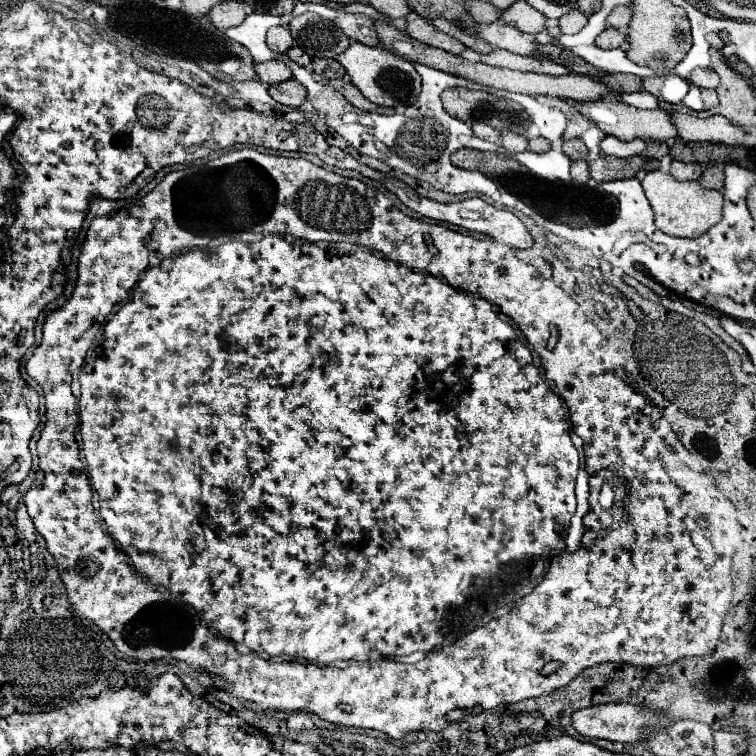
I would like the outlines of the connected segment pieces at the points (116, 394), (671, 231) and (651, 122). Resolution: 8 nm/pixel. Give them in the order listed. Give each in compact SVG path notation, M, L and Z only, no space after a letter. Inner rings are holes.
M241 148L241 150L233 150L233 152L227 152L227 154L223 154L223 156L219 156L219 158L215 158L215 160L211 160L211 162L207 162L207 164L203 164L203 166L189 166L189 168L183 168L183 170L177 170L177 172L171 172L171 174L167 174L167 176L165 176L165 178L163 178L163 180L161 180L161 182L159 182L159 184L157 184L157 188L155 188L155 190L151 190L151 192L149 192L149 194L147 194L147 196L143 196L143 198L141 198L141 202L139 202L139 206L131 206L131 208L125 208L125 210L119 210L119 212L117 212L117 214L115 214L115 216L101 216L101 218L95 218L95 220L93 220L93 222L91 222L91 226L89 226L89 230L87 230L87 236L85 236L85 242L83 242L83 244L81 244L81 254L79 254L79 264L77 264L77 284L75 284L75 290L73 290L73 294L71 294L71 298L69 298L69 300L67 300L67 302L65 302L65 304L63 304L63 306L61 306L61 308L57 308L57 310L53 310L53 312L51 312L51 314L49 314L49 316L47 316L47 320L45 320L45 324L43 324L43 342L41 342L41 346L39 346L39 348L35 348L35 352L33 352L33 356L31 356L31 358L29 358L29 360L27 360L27 364L25 364L25 368L27 368L27 374L29 374L29 376L31 376L31 378L33 378L33 380L37 380L37 382L39 382L39 386L41 386L41 388L43 388L43 394L45 394L45 408L47 408L47 412L45 412L45 416L47 416L47 420L45 420L45 428L43 428L43 432L41 432L41 438L39 438L39 442L37 442L37 452L39 452L39 470L41 470L41 472L43 472L43 484L41 484L41 489L30 489L30 490L28 490L28 491L27 491L27 494L25 494L25 506L27 506L27 512L29 512L29 516L31 516L31 520L33 520L33 524L35 524L35 528L37 528L37 530L39 530L39 534L41 534L41 536L43 536L43 538L45 538L45 542L47 542L47 550L49 550L49 552L51 552L51 554L53 554L53 556L55 556L55 560L57 560L57 568L59 568L59 574L61 574L61 580L63 580L63 584L65 584L65 588L67 588L67 596L69 596L69 602L71 602L71 606L73 606L73 612L75 612L75 614L77 614L77 616L83 616L83 618L87 618L87 620L91 620L91 622L95 622L95 624L97 624L97 626L99 626L99 628L101 628L101 630L103 630L103 632L105 632L105 634L107 634L107 636L109 636L109 638L111 638L111 642L113 642L113 644L115 644L115 648L117 648L117 650L119 650L119 652L123 652L123 654L125 654L125 656L129 656L129 658L133 658L133 660L143 660L143 662L149 662L149 660L159 660L159 658L175 658L175 660L183 660L183 662L187 662L187 664L189 664L189 666L193 666L193 668L203 668L203 670L207 670L207 672L215 672L215 674L223 674L223 676L225 676L225 678L227 678L227 680L229 680L229 682L231 682L231 694L233 694L233 696L237 696L237 698L241 698L241 700L249 700L249 702L255 702L255 704L257 704L257 706L261 706L261 708L273 708L273 710L303 710L303 712L311 712L311 714L317 714L317 716L319 716L319 718L323 718L323 720L327 720L327 722L333 722L333 724L343 724L343 726L357 726L357 728L371 728L371 730L379 730L379 732L385 732L385 734L389 734L389 736L391 736L391 738L403 738L403 734L407 734L407 732L413 732L413 730L433 730L433 732L439 732L439 730L441 730L441 728L443 728L443 726L445 726L445 714L447 714L447 712L449 712L449 710L455 710L455 708L463 708L463 710L471 710L471 708L483 708L483 710L491 710L491 708L495 708L495 706L499 706L499 704L511 704L511 702L519 702L519 700L525 700L525 698L537 698L537 696L541 696L541 694L549 694L549 692L553 692L553 690L555 690L555 688L561 688L561 686L565 686L565 684L567 684L567 682L571 682L571 680L573 680L573 678L575 678L575 676L577 676L577 674L579 674L579 672L583 672L583 670L585 670L585 668L589 668L589 666L595 666L595 664L601 664L601 662L627 662L627 664L633 664L633 666L645 666L645 668L651 668L651 666L667 666L667 664L673 664L673 662L675 662L675 660L679 660L679 658L683 658L683 644L715 644L715 646L717 646L717 642L719 642L719 636L721 636L721 626L723 626L723 618L725 618L725 614L727 614L727 612L729 612L729 606L731 606L731 592L733 592L733 584L731 584L731 576L729 576L729 572L731 572L731 558L733 558L733 552L735 552L735 542L737 542L737 538L739 538L739 532L741 532L741 526L739 526L739 522L737 522L737 508L735 508L735 506L733 506L733 502L731 502L731 500L727 500L727 498L725 498L725 494L723 494L723 492L721 492L721 490L719 490L719 488L717 488L717 484L715 484L715 480L713 480L713 476L709 476L709 474L707 474L707 466L709 466L709 462L705 462L705 458L703 458L703 456L695 456L695 454L691 454L691 452L689 452L689 450L687 450L687 448L683 448L683 444L681 444L681 442L679 442L679 438L677 438L677 434L675 434L675 432L673 432L673 428L671 428L671 424L669 424L669 422L667 422L667 420L665 420L665 416L663 416L663 412L661 412L661 410L659 410L659 408L657 408L657 406L655 406L655 408L652 408L652 409L651 409L651 412L649 412L649 416L645 416L645 406L647 406L647 403L648 403L648 402L649 402L649 400L647 400L647 396L643 396L643 394L641 394L641 392L639 392L639 388L637 388L637 384L635 384L635 380L633 380L633 376L631 376L631 374L629 374L629 372L627 372L627 366L625 366L625 356L623 356L623 354L621 354L621 352L619 352L619 350L615 350L615 348L613 348L613 346L611 346L611 344L609 344L609 342L607 342L607 338L605 338L605 336L603 336L603 334L601 334L601 332L599 332L599 328L597 328L597 326L595 326L595 322L593 322L593 320L591 320L591 316L589 316L589 296L587 296L587 306L581 306L581 304L577 304L577 302L575 302L575 300L573 300L573 298L571 298L571 296L567 296L567 294L565 294L565 292L563 292L563 290L561 290L561 288L559 288L559 286L557 286L557 284L555 284L555 282L551 282L551 280L549 280L549 278L548 278L548 279L547 279L547 278L543 278L543 276L539 276L539 272L537 272L537 270L535 270L535 268L533 268L533 266L529 266L529 264L525 264L525 262L521 262L521 260L519 260L519 256L517 256L517 250L527 250L527 249L517 249L517 248L513 248L513 247L511 247L511 246L503 246L503 244L501 244L501 242L497 242L497 240L496 240L496 241L494 241L494 240L493 240L493 239L492 239L492 238L491 238L491 239L490 239L490 240L475 240L475 238L473 238L473 236L465 236L465 234L459 234L459 232L453 232L453 230L447 230L447 228L433 228L433 226L431 226L431 224L425 224L425 222L421 222L421 220L415 220L415 218L411 218L411 216L407 216L407 214L403 214L403 212L401 212L401 210L399 210L399 208L395 208L395 206L393 206L393 204L391 204L391 200L389 200L389 198L387 198L387 196L383 196L383 194L381 194L381 192L377 192L377 194L375 194L375 196L369 196L369 194L367 194L367 190L369 190L369 186L367 186L367 184L363 184L363 182L361 182L361 180L355 180L355 178L345 178L345 176L339 176L339 174L335 174L335 172L329 172L329 170L323 170L323 168L319 168L319 166L315 166L315 164L311 164L311 162L309 162L309 160L303 160L303 158L285 158L285 156L273 156L273 154L263 154L263 152L257 152L257 150L255 150L255 148ZM279 234L289 234L289 236L295 236L295 238L301 238L301 240L295 240L295 242L287 242L287 240L285 240L285 239L284 239L284 238L279 238ZM311 242L353 242L353 244L363 244L363 246L369 246L369 248L371 248L371 250L379 250L379 252L381 252L381 254L383 254L383 256L385 256L385 258L379 258L379 256L375 256L375 254L373 254L373 252L371 252L371 250L367 250L367 248L355 248L355 246L353 246L353 248L345 248L345 246L339 246L339 244L314 244L314 243L311 243ZM149 251L151 251L151 252L150 252L150 253L154 253L154 254L152 254L152 255L153 255L153 257L152 257L152 260L153 260L153 259L154 259L154 260L155 260L155 259L157 259L157 260L158 260L158 257L159 257L159 259L160 259L160 260L161 260L161 264L159 264L159 266L154 266L154 265L156 265L156 262L152 262L152 263L151 263L151 265L153 265L153 266L150 266L150 265L149 265L149 262L147 262L147 256L149 256ZM117 304L121 304L121 308L119 308L119 310L117 310L117 312L115 312L115 316L113 316L113 318L111 318L111 320L109 320L109 322L107 322L107 324L105 324L105 323L103 323L103 322L105 322L105 320L108 320L108 317L107 317L107 316L109 316L109 314L111 314L111 312L113 312L113 308L115 308L115 306L117 306ZM493 304L497 304L497 306L499 306L499 308L501 308L501 312L503 312L503 314L507 314L507 316L509 316L509 318L513 318L513 322L515 322L515 324L517 324L517 326L519 326L519 330L521 330L521 332L523 332L523 336L525 336L525 338L527 338L527 342L529 342L529 344L531 344L531 346L533 346L533 350L535 350L535 352L537 352L537 354L539 354L539 356L541 356L541 357L540 357L540 359L541 359L541 365L542 365L542 368L545 368L545 376L547 376L547 378L549 378L549 380L551 380L551 382L555 382L555 386L557 386L557 390L559 390L559 396L561 396L561 398L563 398L563 400L565 400L565 402L567 402L567 406L569 406L569 420L571 420L571 424L573 424L573 432L575 432L575 434L577 434L577 436L579 436L579 438L583 438L583 448L585 448L585 470L587 470L587 474L589 474L589 488L591 488L591 496L589 496L589 506L591 506L591 512L595 512L595 514L597 514L597 516L599 516L599 518L589 518L589 512L587 512L587 514L585 514L585 516L583 516L583 526L585 526L585 532L583 532L583 538L581 538L581 546L579 546L579 550L577 550L577 552L573 552L573 554L559 554L559 556L555 556L555 558L553 558L553 560L551 560L551 566L549 566L549 570L547 570L547 574L545 574L545 560L547 560L547 556L549 556L549 554L551 554L551 552L561 552L561 550L565 550L565 534L567 534L567 528L569 528L569 518L571 518L571 516L573 516L573 512L575 512L575 476L577 476L577 470L579 470L579 454L577 454L577 450L575 450L575 446L573 446L573 442L571 442L571 436L569 436L569 434L571 434L571 426L569 426L569 422L567 422L567 414L565 414L565 410L563 410L563 406L561 406L561 398L559 398L559 396L557 396L557 394L555 394L555 392L553 392L553 390L551 390L551 388L549 388L549 386L547 386L547 384L543 384L543 380L541 380L541 376L539 376L539 370L537 370L537 368L535 368L535 364L533 364L533 356L531 356L531 350L529 350L529 348L527 348L527 346L525 346L525 344L523 344L523 342L521 342L521 340L519 340L519 336L517 336L517 332L515 332L515 328L513 328L513 326L511 326L511 324L509 324L509 322L505 322L505 320L501 320L501 318L499 318L499 314L495 314L495 310L493 310ZM102 334L103 334L103 340L101 340L101 344L99 344L99 346L97 346L97 348L95 348L95 356L91 356L91 358L87 358L87 362L85 362L85 364L83 364L83 360L85 360L85 356L87 356L87 350L89 350L89 348L91 348L91 346L93 346L93 340L96 340L96 342L97 342L97 343L98 343L98 341L99 341L99 340L100 340L100 339L101 339L101 336L102 336ZM79 366L83 366L83 368L81 368L81 374L79 374L79 382L81 382L81 400L79 400L79 416L77 416L77 412L75 412L75 402L77 402L77 398L75 398L75 396L73 396L73 392L71 392L71 370L75 370L75 368L79 368ZM81 412L83 412L83 424L81 424L81 436L83 436L83 452L85 452L85 460L87 460L87 470L89 470L89 480L91 480L91 484L93 484L93 488L95 488L95 490L97 490L97 494L99 494L99 502L101 502L101 508L99 508L99 512L101 512L101 516L103 516L103 520L105 520L105 524L107 524L107 530L109 530L109 534L111 534L111 536L113 536L113 538L111 538L111 536L109 536L109 534L107 534L107 532L105 532L105 530L103 530L103 528L101 528L101 524L99 524L99 520L97 520L97 516L95 516L95 508L93 508L93 502L91 502L91 496L93 496L93 492L91 492L91 484L89 484L89 480L87 480L87 474L85 474L85 464L83 464L83 462L81 462L81 460L79 460L79 446L77 446L77 440L75 440L75 428L77 428L77 424L79 424L79 418L81 418ZM603 480L605 480L605 482L609 482L609 484L611 484L611 486L613 486L613 490L615 490L615 510L603 510L603 508L601 508L601 506L599 506L599 498L597 498L597 496L599 496L599 488L601 488L601 486L603 486ZM125 554L129 554L129 558L131 558L131 564L133 564L133 566L135 566L135 568L137 568L137 572L141 572L141 574L139 574L139 576L137 576L137 572L135 572L135 570L133 570L133 566L131 566L131 564L129 564L129 562L127 562L127 556L125 556ZM143 576L145 576L145 578L149 578L149 580L153 580L153 584L157 584L157 586L163 586L163 588L169 588L169 590L163 590L163 594L161 594L161 592L159 592L159 590L157 590L157 586L153 586L153 584L151 584L151 582L149 582L149 580L143 580ZM521 586L523 586L523 588L525 588L525 586L527 586L527 588L533 588L533 586L535 586L535 588L533 588L533 592L531 592L531 594L527 594L527 596L525 596L525 598L523 598L523 600L521 600L521 602L519 602L519 604L517 604L517 606L515 606L515 608L511 608L511 612L507 612L507 614L505 614L505 616L501 616L501 618L497 618L497 620L489 620L489 622L488 622L488 623L489 623L489 624L488 624L488 623L485 623L485 624L480 624L480 625L479 625L479 626L478 626L478 627L481 627L481 628L478 628L478 627L475 627L475 626L477 626L477 624L472 624L472 623L473 623L473 622L477 622L477 623L478 623L478 622L479 622L479 620L481 620L481 618L483 618L483 616L485 616L485 614L493 614L493 612L495 612L495 610L497 610L497 608L499 608L499 606L503 606L503 604L509 604L509 602L511 602L511 596L513 596L513 594L515 594L515 592L517 592L517 590L519 590L519 588L521 588ZM417 650L421 650L421 652L429 652L429 654L427 654L427 656L425 656L425 658L423 658L423 660L421 660L421 662L417 662L417 664L401 664L401 662L395 662L395 659L394 659L394 660L384 660L384 659L393 659L393 658L390 658L390 657L389 657L389 656L407 656L407 654L411 654L411 652L417 652ZM553 660L555 660L555 662L561 662L561 664L563 664L563 666L559 666L559 668L557 668L557 670L555 670L555 672L553 672L553 674L549 674L549 676L543 676L543 674L541 674L541 670L543 670L543 666L545 666L545 664L549 664L549 662L553 662Z
M653 170L647 172L641 184L653 208L655 226L669 236L697 238L705 234L711 226L715 226L723 216L723 194L719 190L703 188L699 182L679 182L661 170Z
M595 100L595 102L585 102L581 108L581 114L593 120L605 134L613 134L619 140L635 140L641 138L645 142L649 140L669 140L677 138L677 128L673 128L671 114L665 110L637 110L633 106L627 106L623 102L605 102L605 100Z

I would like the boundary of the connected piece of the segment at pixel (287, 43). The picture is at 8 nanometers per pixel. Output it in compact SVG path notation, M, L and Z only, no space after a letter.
M275 26L275 28L271 28L267 32L267 46L273 52L285 54L293 46L293 38L291 38L291 34L289 34L289 30L285 26Z

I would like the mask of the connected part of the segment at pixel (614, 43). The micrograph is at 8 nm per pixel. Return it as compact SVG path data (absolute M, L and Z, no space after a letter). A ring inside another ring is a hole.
M607 28L607 30L603 30L603 32L597 36L595 44L597 44L599 48L621 48L621 46L625 44L625 34L619 32L619 30Z

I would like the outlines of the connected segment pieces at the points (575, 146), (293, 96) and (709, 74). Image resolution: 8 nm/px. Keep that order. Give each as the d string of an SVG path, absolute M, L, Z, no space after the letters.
M575 138L575 140L565 140L563 142L563 152L571 158L571 160L585 160L587 158L587 148L583 144L583 140Z
M291 78L291 80L285 80L285 82L277 84L277 86L269 86L269 96L271 96L273 100L277 100L279 104L299 106L299 104L305 100L307 92L305 92L305 88L303 88L301 84L297 84L297 82Z
M697 68L689 76L689 84L699 86L699 88L717 88L719 76L717 76L717 72L713 72L709 68Z

